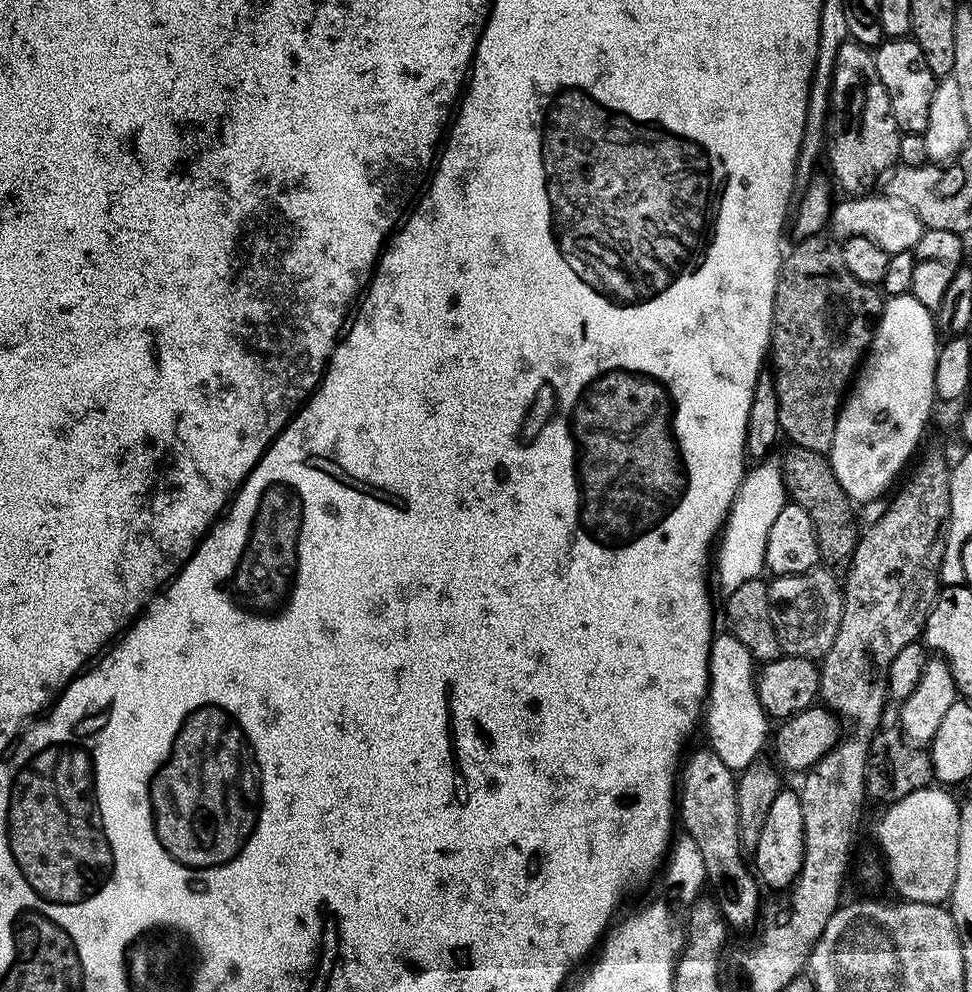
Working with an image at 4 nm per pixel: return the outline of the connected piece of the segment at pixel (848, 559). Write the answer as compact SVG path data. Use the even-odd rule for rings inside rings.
M789 445L780 460L784 485L789 497L808 514L814 522L815 536L818 538L821 565L838 578L847 575L852 564L853 552L859 540L860 528L856 526L853 501L842 490L841 483L833 472L831 459L825 454L805 447Z

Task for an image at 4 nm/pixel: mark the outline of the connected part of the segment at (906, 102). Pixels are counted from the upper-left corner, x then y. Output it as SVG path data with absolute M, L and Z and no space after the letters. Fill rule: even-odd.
M911 38L899 40L885 39L874 52L878 78L882 86L886 86L886 94L890 94L890 110L894 110L894 122L900 127L901 133L926 130L926 122L930 122L930 102L934 98L934 90L938 77L930 74L930 66L926 66L926 58Z

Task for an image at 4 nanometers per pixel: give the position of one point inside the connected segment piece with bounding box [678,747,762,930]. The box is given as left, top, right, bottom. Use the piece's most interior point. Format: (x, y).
(707, 797)

